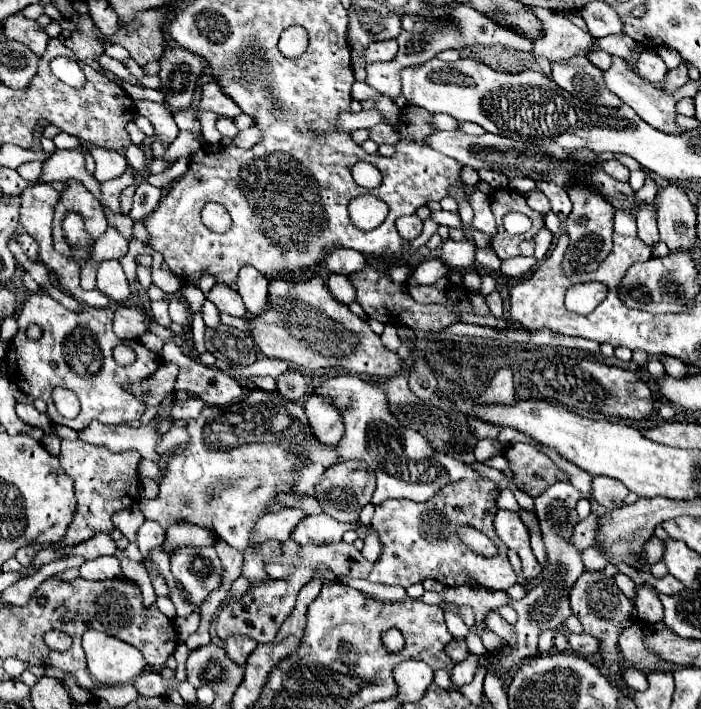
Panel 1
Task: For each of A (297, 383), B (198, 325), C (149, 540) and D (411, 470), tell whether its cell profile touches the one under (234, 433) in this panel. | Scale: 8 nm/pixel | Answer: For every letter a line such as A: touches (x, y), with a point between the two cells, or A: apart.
A: touches (287, 398)
B: apart
C: touches (157, 522)
D: touches (336, 453)

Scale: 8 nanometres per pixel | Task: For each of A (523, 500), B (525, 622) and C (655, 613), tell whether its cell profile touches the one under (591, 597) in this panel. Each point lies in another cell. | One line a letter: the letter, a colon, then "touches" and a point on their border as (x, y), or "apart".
A: apart
B: touches (570, 590)
C: touches (635, 609)

